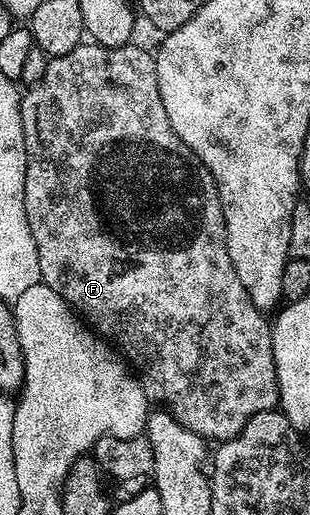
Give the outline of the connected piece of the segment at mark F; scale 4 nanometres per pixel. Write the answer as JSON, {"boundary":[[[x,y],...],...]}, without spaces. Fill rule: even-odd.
{"boundary":[[[82,41],[78,47],[71,49],[71,53],[52,56],[43,77],[39,77],[39,81],[26,90],[29,92],[25,91],[20,96],[27,153],[23,185],[27,225],[31,229],[31,237],[35,237],[41,282],[66,299],[100,338],[115,345],[116,350],[131,364],[149,400],[164,405],[187,429],[202,439],[224,441],[238,435],[243,425],[255,417],[255,413],[271,411],[278,406],[273,329],[266,312],[253,304],[247,289],[243,289],[243,281],[239,281],[239,273],[235,273],[235,265],[231,265],[231,257],[225,248],[225,218],[221,198],[211,173],[198,161],[197,154],[177,136],[175,129],[171,129],[171,121],[167,121],[167,109],[163,109],[163,97],[159,97],[154,52],[133,46],[103,47],[94,41]]]}

